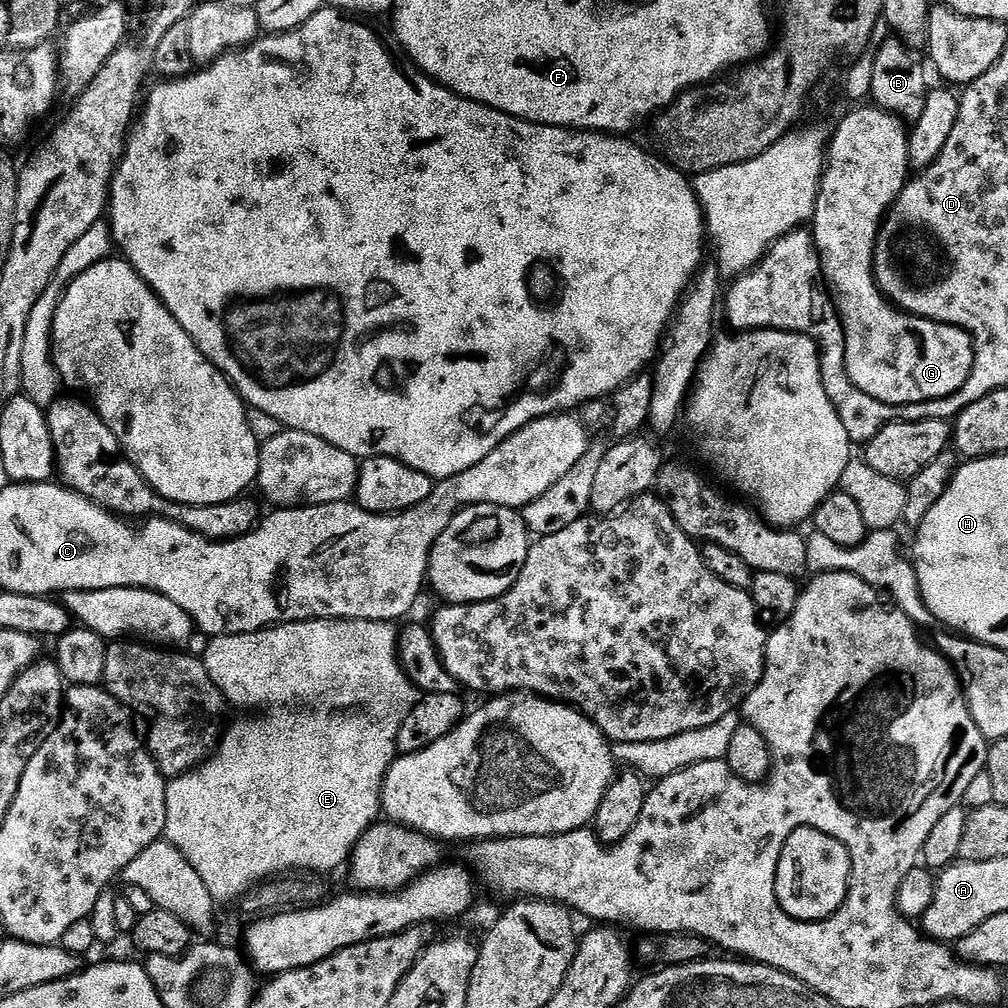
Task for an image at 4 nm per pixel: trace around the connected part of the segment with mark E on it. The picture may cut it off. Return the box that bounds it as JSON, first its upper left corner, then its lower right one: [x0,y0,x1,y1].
[164,620,418,902]

